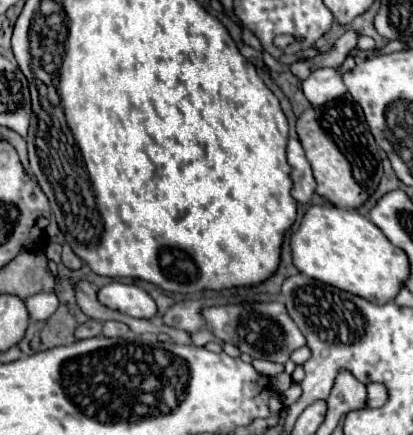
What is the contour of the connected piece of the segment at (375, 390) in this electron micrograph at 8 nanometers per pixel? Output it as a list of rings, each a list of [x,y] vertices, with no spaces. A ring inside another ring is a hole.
[[[370,383],[368,387],[366,387],[366,391],[368,391],[368,401],[366,401],[366,407],[382,407],[386,401],[388,401],[388,391],[386,391],[386,387],[384,385],[380,385],[380,383]]]

